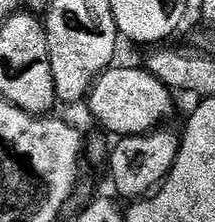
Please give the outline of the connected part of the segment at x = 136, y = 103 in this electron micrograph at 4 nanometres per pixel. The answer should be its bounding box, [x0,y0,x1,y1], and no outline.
[87,65,174,139]

